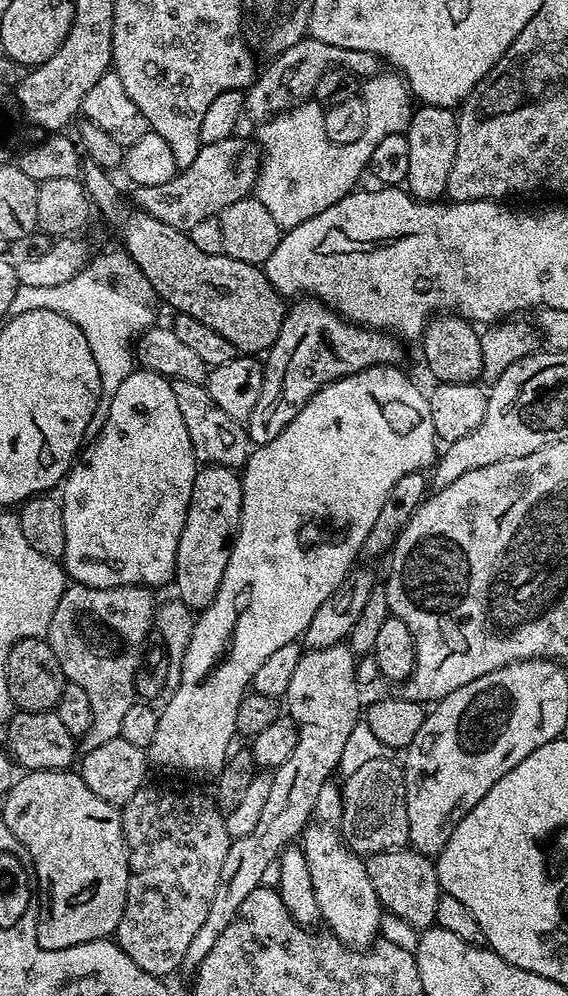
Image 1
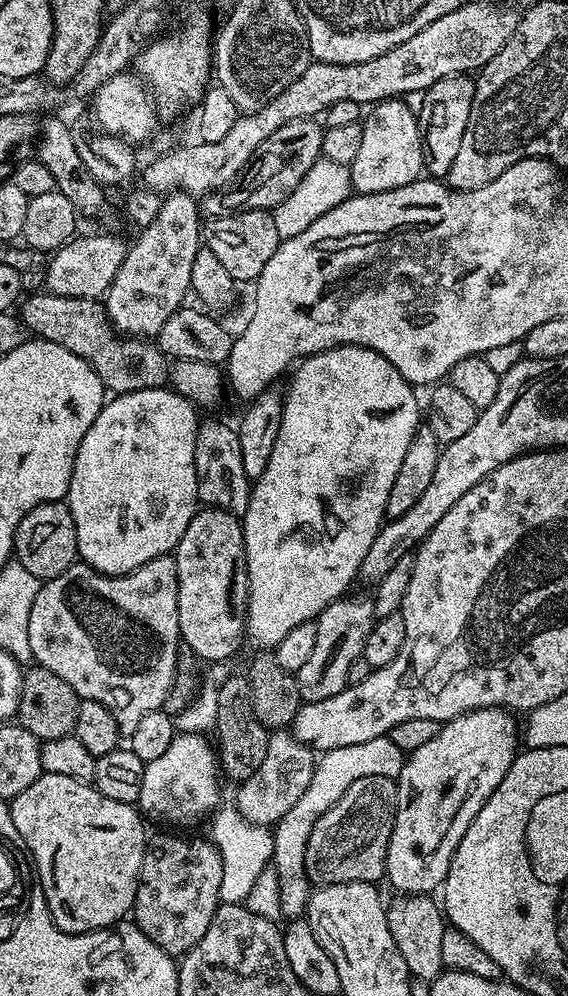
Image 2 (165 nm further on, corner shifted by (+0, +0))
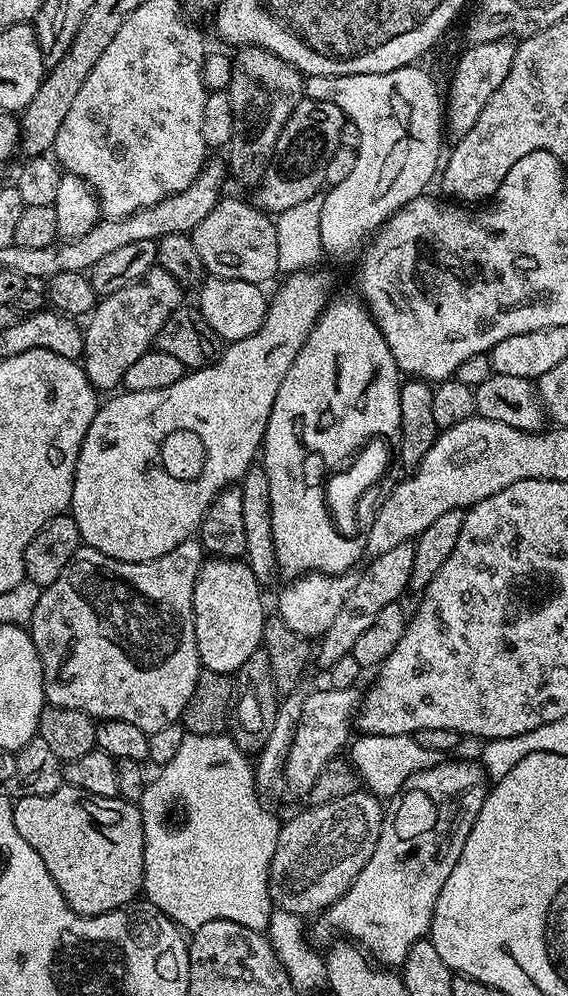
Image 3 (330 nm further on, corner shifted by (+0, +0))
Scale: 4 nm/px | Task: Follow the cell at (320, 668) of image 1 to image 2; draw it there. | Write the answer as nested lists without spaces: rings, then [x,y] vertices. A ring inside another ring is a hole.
[[[345,594],[330,606],[326,606],[326,610],[322,610],[314,621],[318,630],[318,639],[314,642],[314,650],[310,653],[308,661],[302,665],[302,670],[294,673],[301,701],[330,698],[348,687],[350,662],[354,662],[364,655],[366,634],[370,634],[378,617],[371,595],[352,595]]]

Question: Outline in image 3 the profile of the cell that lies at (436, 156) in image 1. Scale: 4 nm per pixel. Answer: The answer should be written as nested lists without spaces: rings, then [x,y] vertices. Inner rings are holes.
[[[511,39],[494,40],[492,42],[482,42],[465,47],[465,52],[461,54],[460,61],[456,64],[456,69],[452,72],[452,81],[446,88],[446,132],[452,138],[459,138],[470,134],[474,122],[478,122],[478,114],[494,98],[494,90],[502,86],[506,74],[510,74],[510,66],[514,62],[516,44]]]

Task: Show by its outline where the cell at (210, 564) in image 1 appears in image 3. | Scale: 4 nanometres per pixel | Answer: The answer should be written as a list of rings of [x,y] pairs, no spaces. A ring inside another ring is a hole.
[[[208,558],[198,570],[198,578],[194,582],[194,634],[198,642],[198,654],[200,655],[201,665],[210,672],[222,672],[225,674],[234,674],[242,666],[242,662],[246,662],[246,658],[250,658],[250,654],[261,651],[264,643],[264,621],[266,619],[266,611],[264,612],[264,596],[262,586],[254,574],[250,570],[250,566],[240,558],[235,560],[225,560],[223,558]]]

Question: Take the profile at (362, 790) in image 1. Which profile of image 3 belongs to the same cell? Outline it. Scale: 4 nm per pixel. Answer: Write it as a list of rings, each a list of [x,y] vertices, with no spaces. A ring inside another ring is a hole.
[[[353,790],[325,804],[314,804],[305,809],[293,820],[285,819],[281,823],[278,846],[274,846],[274,858],[270,862],[268,875],[268,893],[273,905],[301,918],[315,917],[350,890],[354,878],[362,874],[362,866],[370,862],[374,846],[378,846],[386,811],[381,797],[367,790]]]

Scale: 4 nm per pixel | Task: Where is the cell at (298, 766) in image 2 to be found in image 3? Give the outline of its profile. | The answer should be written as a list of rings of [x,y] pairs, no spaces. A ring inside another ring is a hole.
[[[327,686],[321,692],[312,692],[303,697],[304,705],[282,773],[282,788],[292,796],[307,797],[308,791],[318,778],[333,763],[340,751],[347,749],[354,732],[354,717],[362,699],[356,688],[334,690]]]

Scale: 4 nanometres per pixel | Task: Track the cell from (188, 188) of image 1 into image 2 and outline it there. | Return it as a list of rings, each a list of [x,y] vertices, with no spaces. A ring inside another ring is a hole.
[[[298,118],[294,122],[286,122],[286,126],[278,126],[278,130],[274,130],[274,134],[270,134],[270,138],[266,138],[262,146],[258,146],[243,179],[203,197],[203,215],[215,218],[231,216],[233,212],[277,208],[282,202],[286,202],[286,198],[290,198],[290,194],[294,194],[298,182],[306,178],[310,166],[321,159],[323,137],[324,128],[316,118]]]

